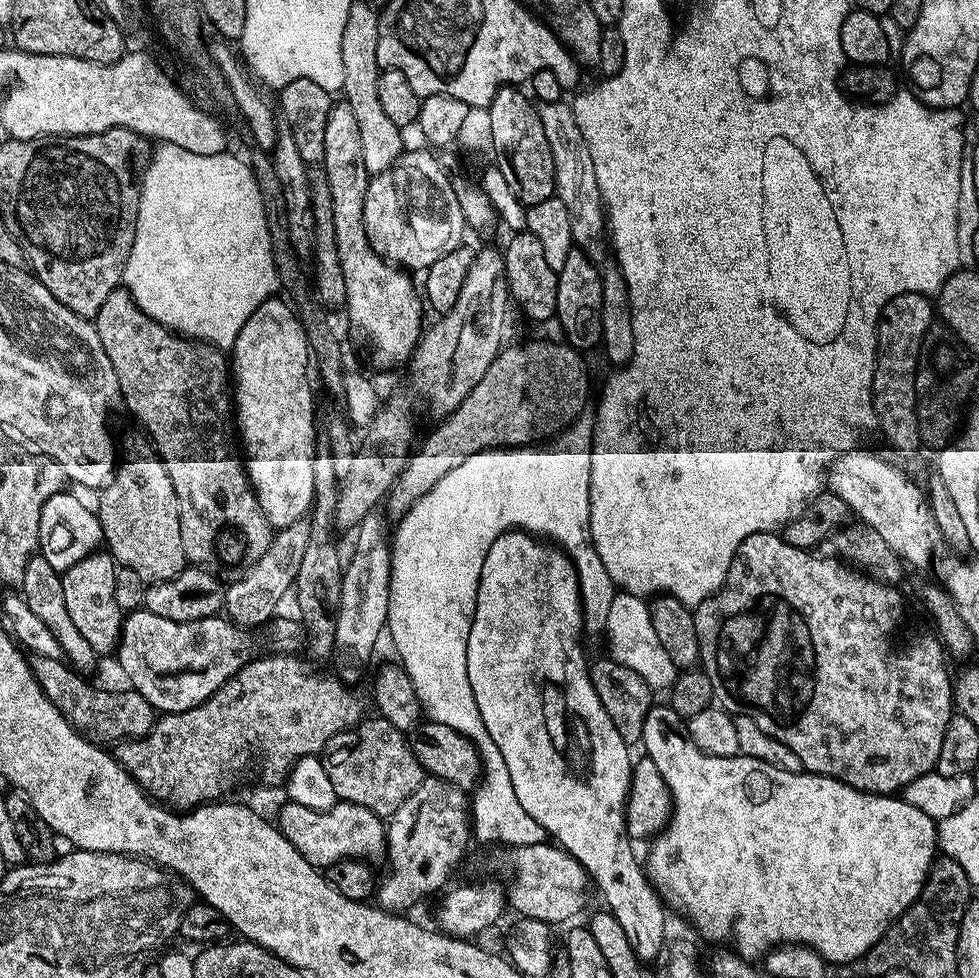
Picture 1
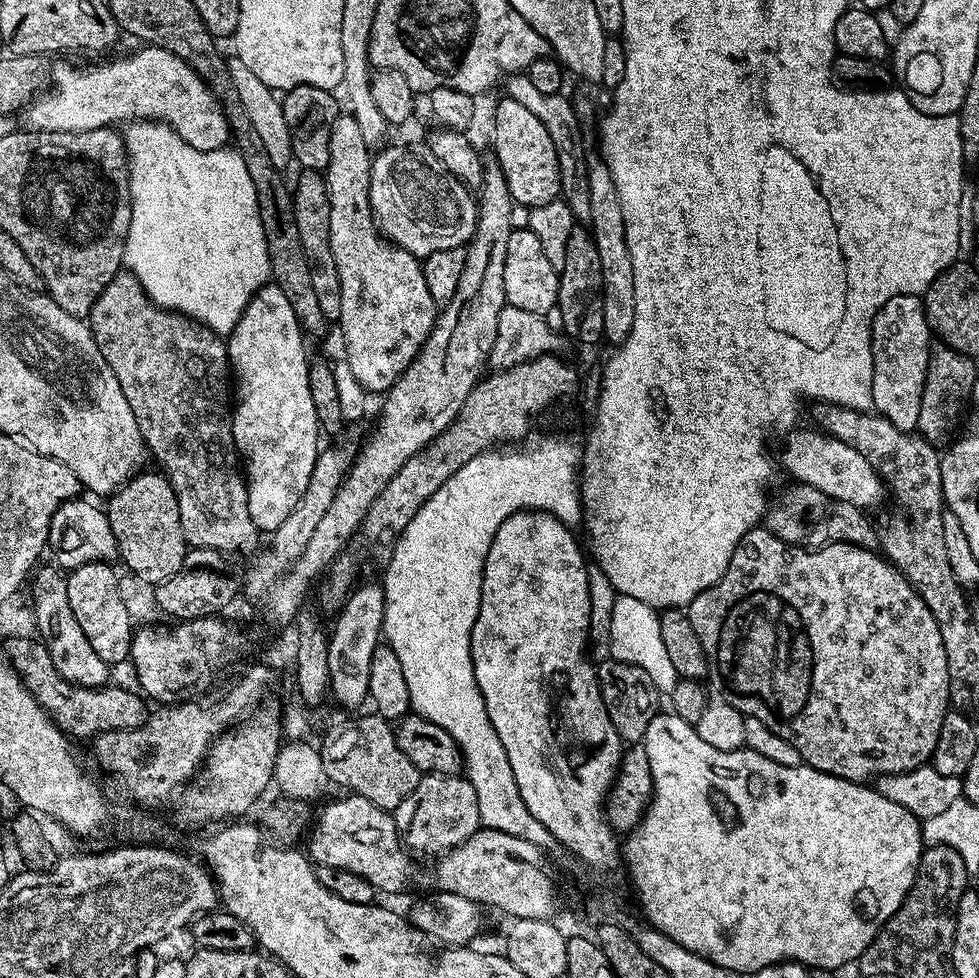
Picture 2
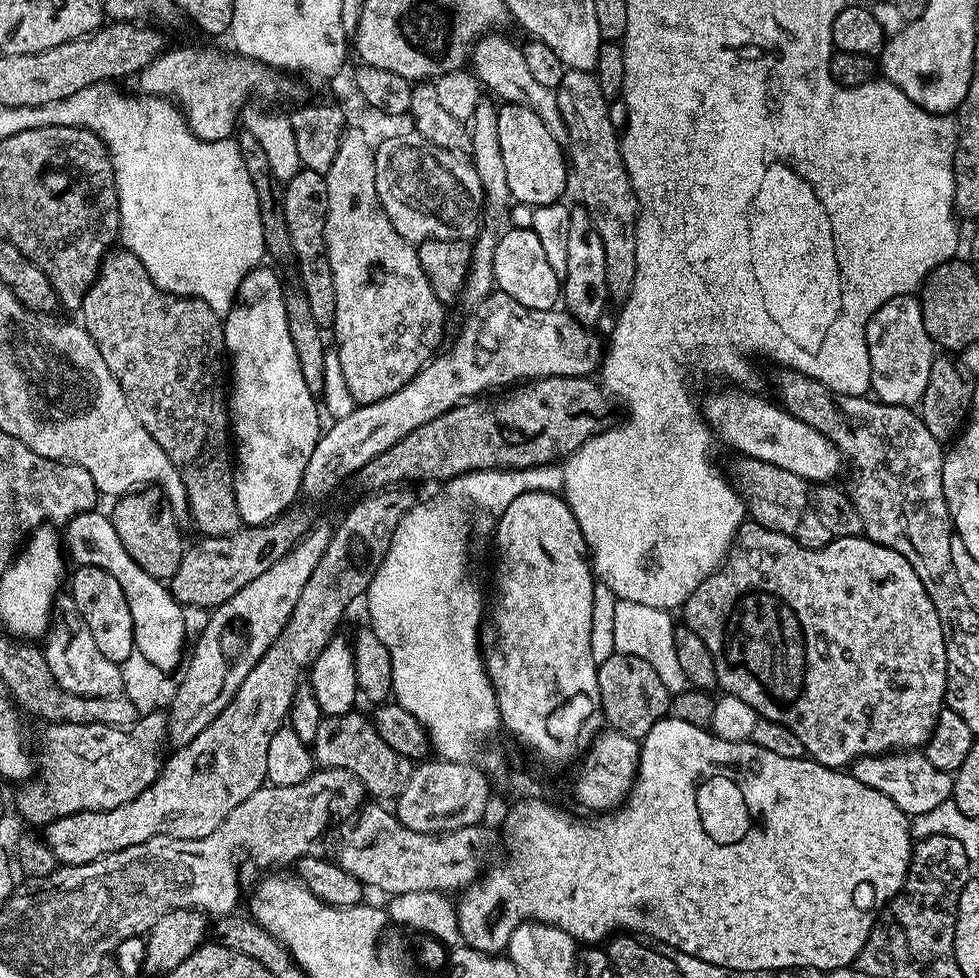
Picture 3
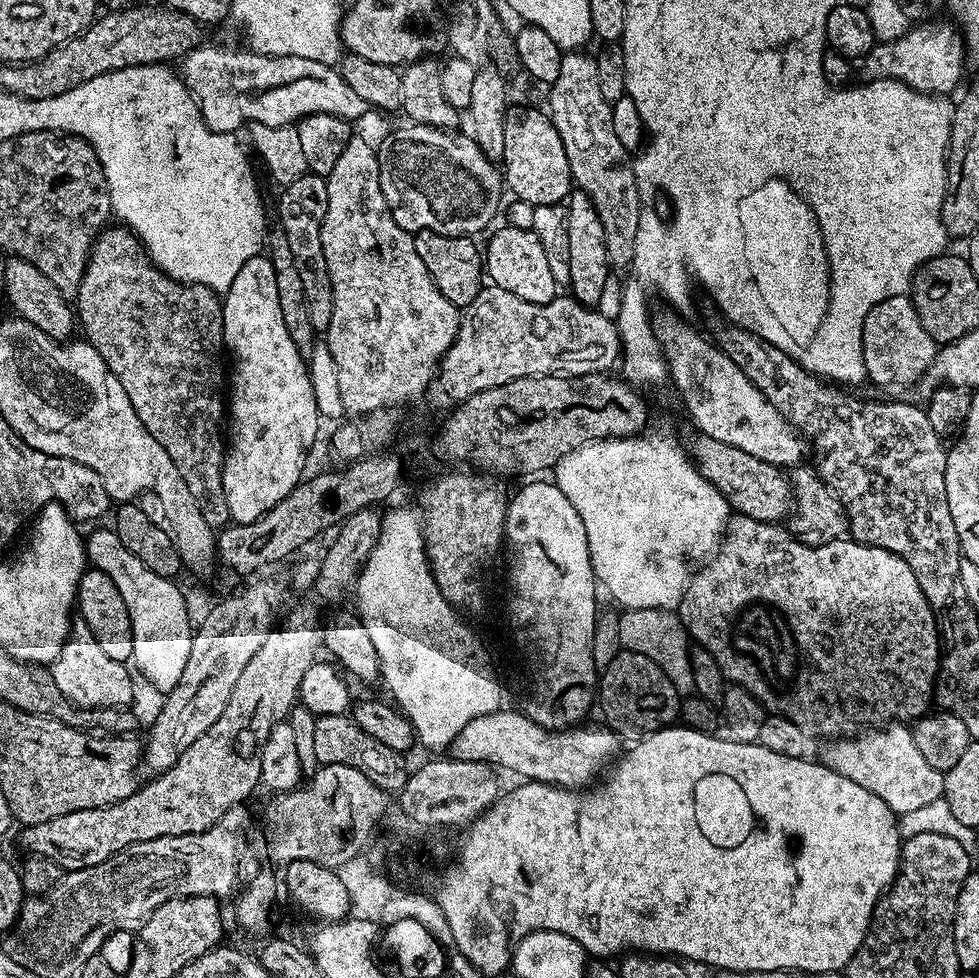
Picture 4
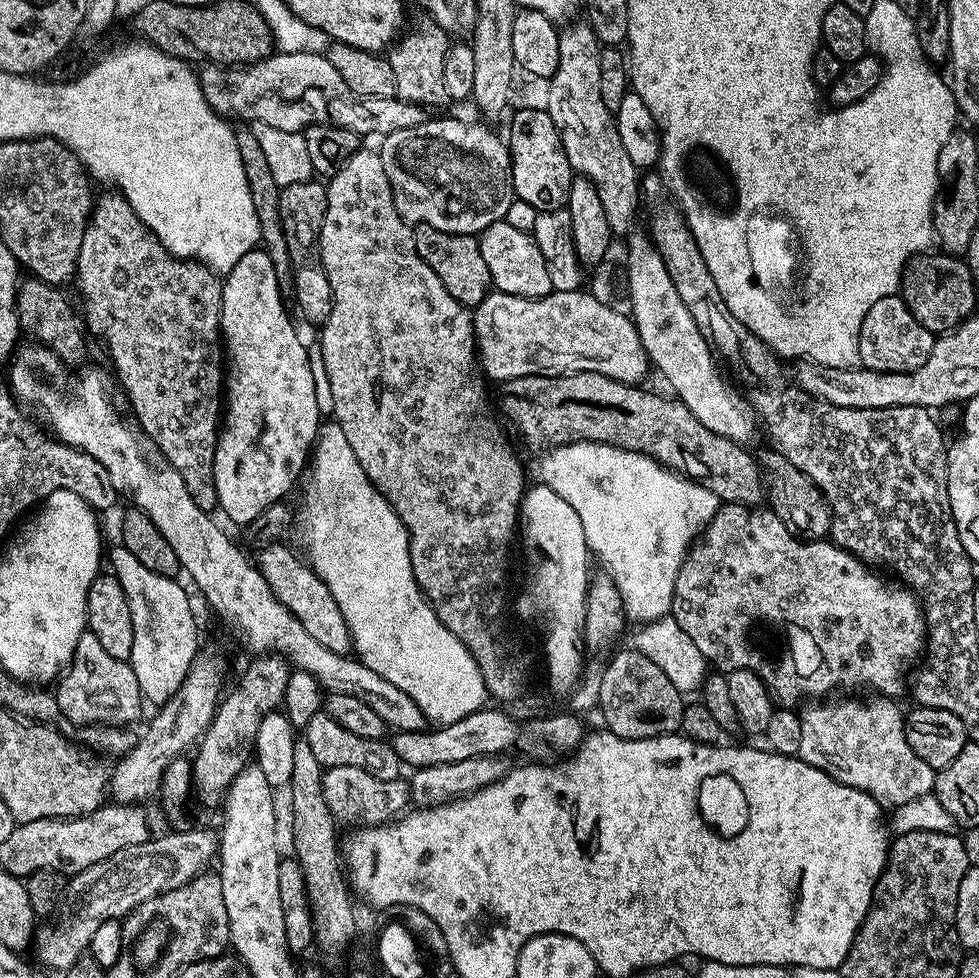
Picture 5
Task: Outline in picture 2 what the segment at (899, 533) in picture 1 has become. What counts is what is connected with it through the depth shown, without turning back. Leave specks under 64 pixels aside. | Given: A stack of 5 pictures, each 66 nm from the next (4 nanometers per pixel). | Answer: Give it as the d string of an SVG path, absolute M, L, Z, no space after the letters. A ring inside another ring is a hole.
M796 430L784 444L780 452L780 460L784 468L789 472L793 481L801 484L809 484L822 494L828 496L832 502L850 502L854 506L865 510L872 510L872 507L883 498L886 493L886 485L876 473L876 468L854 450L844 440L837 440L836 437L825 434L823 431L800 432Z

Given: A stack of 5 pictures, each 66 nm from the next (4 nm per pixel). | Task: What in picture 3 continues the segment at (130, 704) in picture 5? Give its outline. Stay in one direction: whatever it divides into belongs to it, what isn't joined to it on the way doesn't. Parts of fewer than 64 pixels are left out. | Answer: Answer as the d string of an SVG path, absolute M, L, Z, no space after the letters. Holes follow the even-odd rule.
M71 594L57 595L52 603L52 623L43 637L42 644L44 657L50 666L50 674L54 674L62 690L86 698L106 698L123 693L121 665L110 662L110 658L100 653L98 645L90 635L90 629L86 627L86 622L82 622L82 614L78 614L74 606Z

